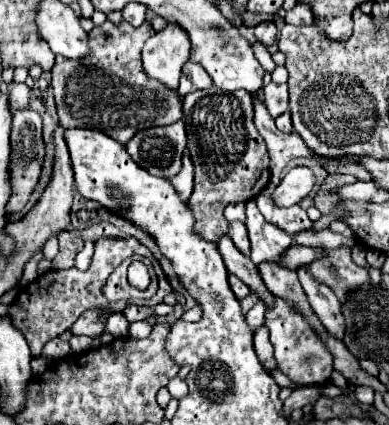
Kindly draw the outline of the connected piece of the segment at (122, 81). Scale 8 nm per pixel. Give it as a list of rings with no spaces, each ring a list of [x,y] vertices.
[[[107,20],[89,34],[91,58],[83,62],[71,62],[63,56],[55,58],[51,86],[63,128],[93,128],[127,144],[139,130],[173,124],[183,118],[183,98],[175,90],[165,88],[165,84],[149,78],[141,66],[141,48],[151,34],[155,30],[149,22],[133,28],[127,22],[115,26]]]

